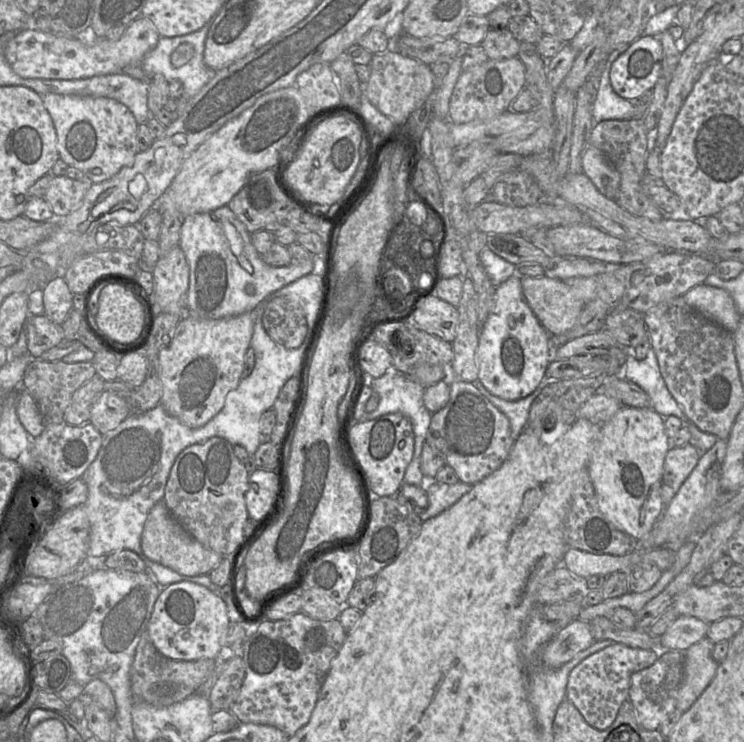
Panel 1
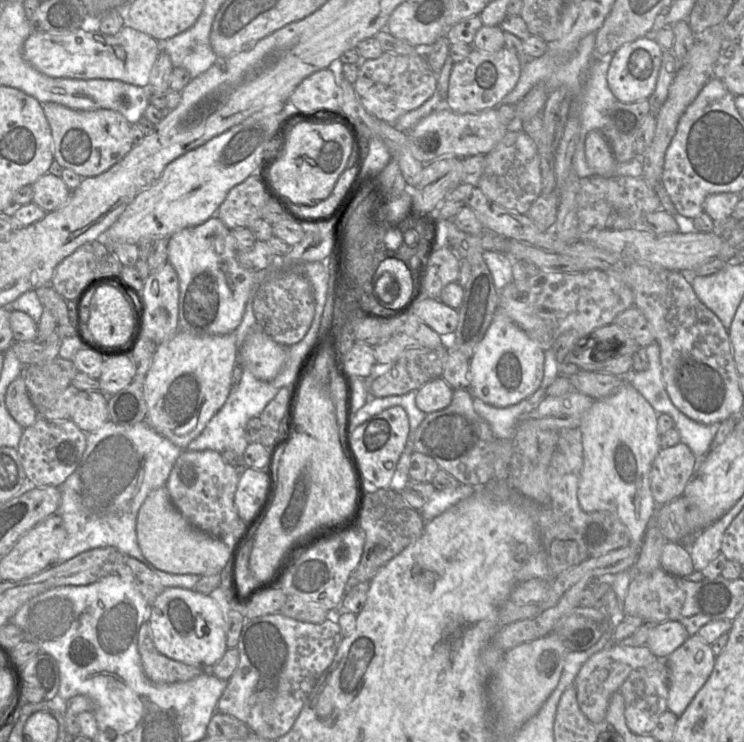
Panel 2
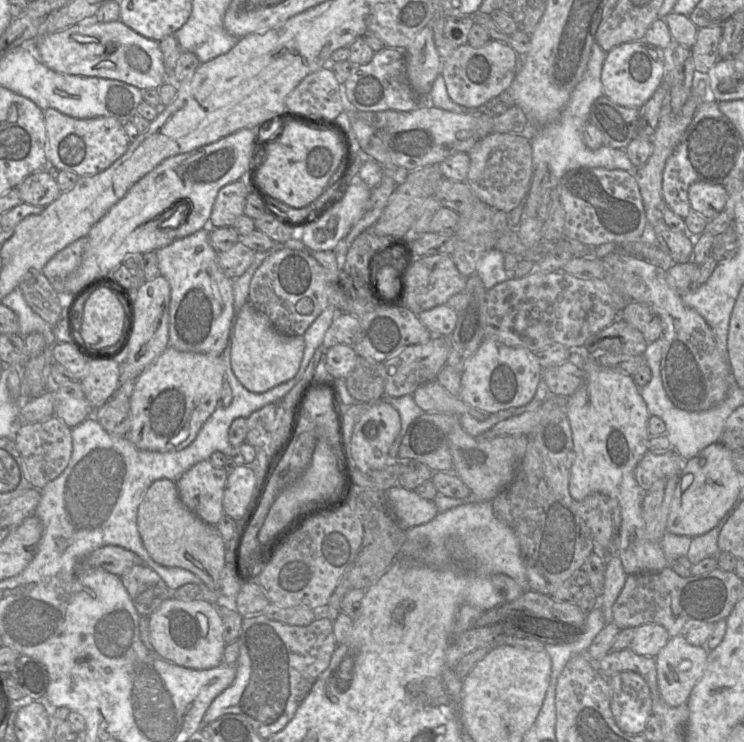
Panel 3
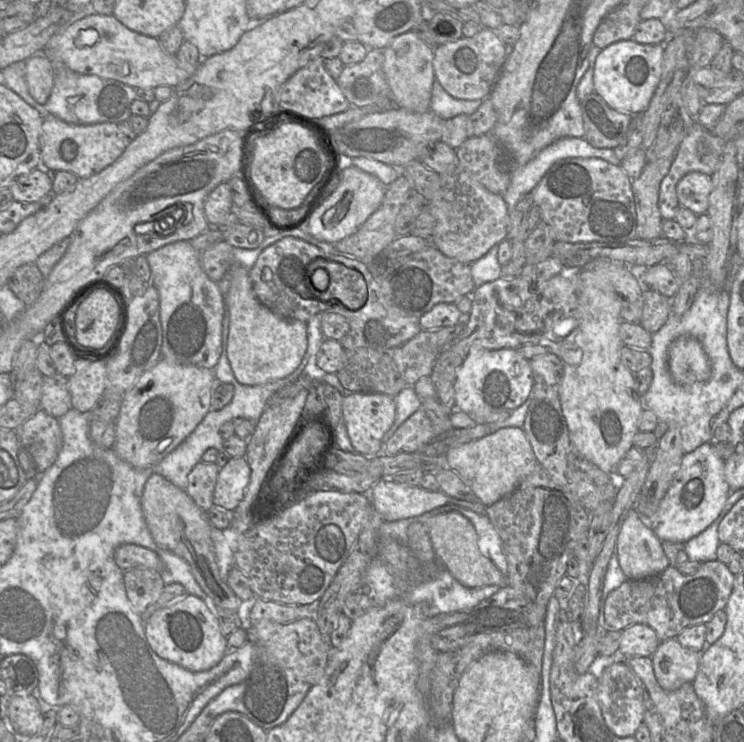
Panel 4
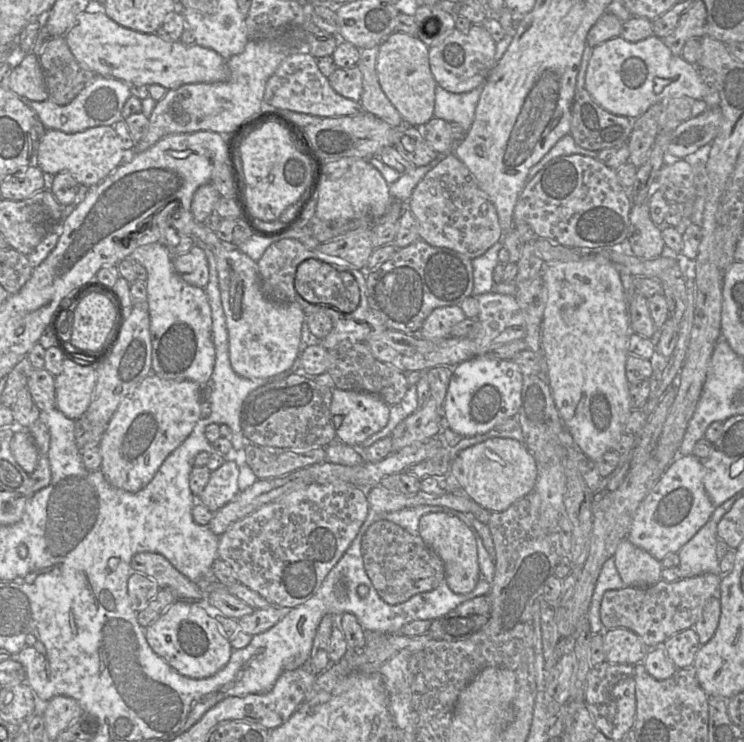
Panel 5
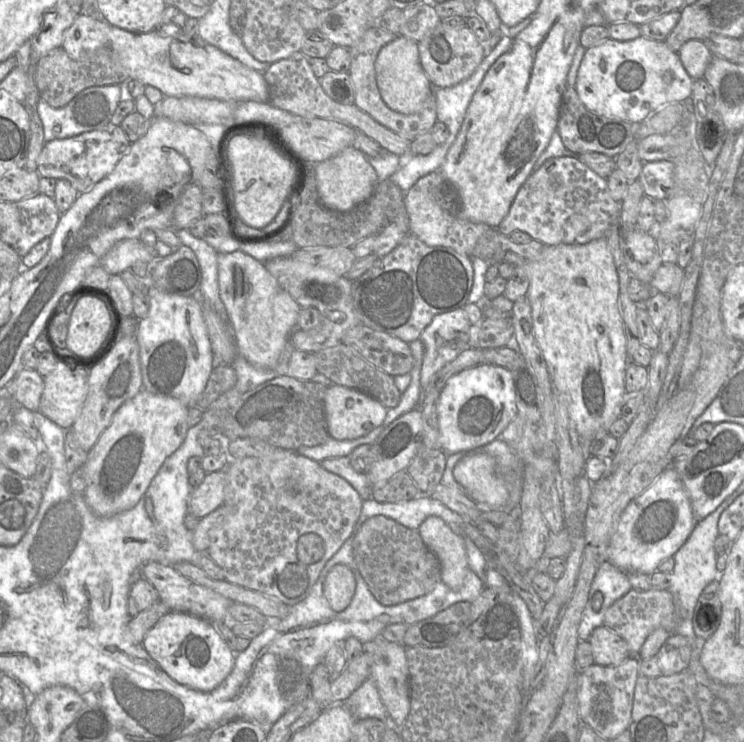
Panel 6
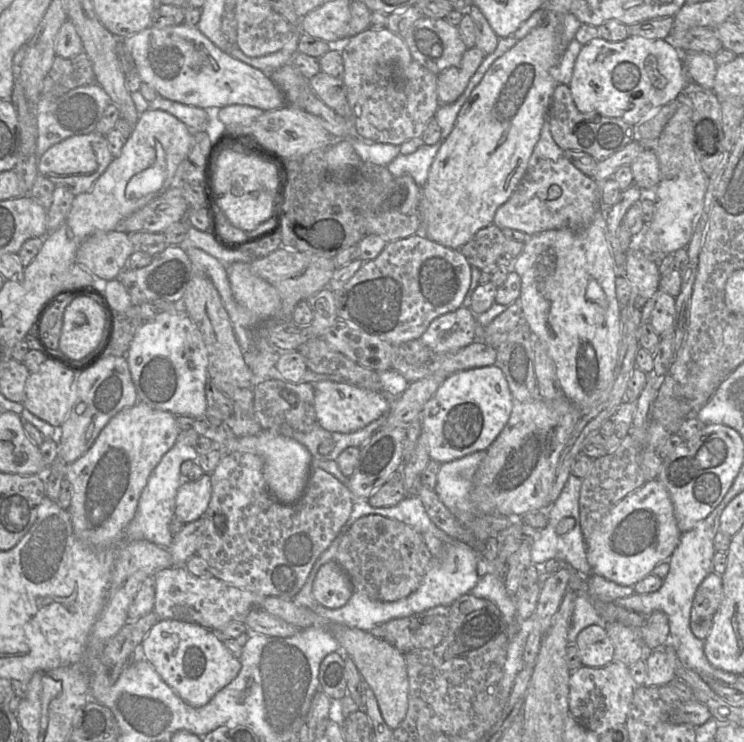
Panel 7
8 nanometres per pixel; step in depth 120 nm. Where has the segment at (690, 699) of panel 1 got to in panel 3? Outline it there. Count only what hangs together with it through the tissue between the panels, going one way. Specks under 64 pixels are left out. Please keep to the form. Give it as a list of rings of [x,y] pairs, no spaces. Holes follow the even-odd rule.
[[[685,636],[671,637],[656,655],[658,688],[663,701],[672,707],[687,703],[690,694],[704,674],[709,651],[704,646],[689,644]]]

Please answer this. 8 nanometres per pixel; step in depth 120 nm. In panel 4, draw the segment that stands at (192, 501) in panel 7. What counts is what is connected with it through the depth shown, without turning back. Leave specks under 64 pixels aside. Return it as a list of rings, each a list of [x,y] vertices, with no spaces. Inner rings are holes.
[[[244,457],[230,458],[219,471],[213,495],[214,506],[233,512],[244,497],[250,475],[251,470]]]

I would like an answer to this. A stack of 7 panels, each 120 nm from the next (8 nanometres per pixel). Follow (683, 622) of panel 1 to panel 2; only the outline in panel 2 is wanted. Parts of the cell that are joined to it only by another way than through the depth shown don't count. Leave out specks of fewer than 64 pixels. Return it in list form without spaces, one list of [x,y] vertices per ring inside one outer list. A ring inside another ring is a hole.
[[[678,621],[658,623],[650,631],[645,646],[659,659],[666,659],[689,637],[685,627]]]

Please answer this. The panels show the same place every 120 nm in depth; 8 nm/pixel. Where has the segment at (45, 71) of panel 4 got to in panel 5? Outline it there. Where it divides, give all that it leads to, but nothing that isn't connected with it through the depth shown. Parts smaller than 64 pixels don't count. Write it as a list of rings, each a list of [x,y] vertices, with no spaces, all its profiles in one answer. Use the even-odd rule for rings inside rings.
[[[27,53],[19,65],[11,68],[7,88],[32,101],[48,99],[49,94],[37,55]]]

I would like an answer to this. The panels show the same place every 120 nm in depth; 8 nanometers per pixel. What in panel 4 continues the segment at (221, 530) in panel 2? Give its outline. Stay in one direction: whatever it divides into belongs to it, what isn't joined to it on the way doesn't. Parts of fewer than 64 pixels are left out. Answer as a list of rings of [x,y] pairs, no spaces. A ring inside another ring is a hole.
[[[199,462],[188,475],[185,491],[204,512],[214,506],[213,495],[220,469],[216,463]]]

